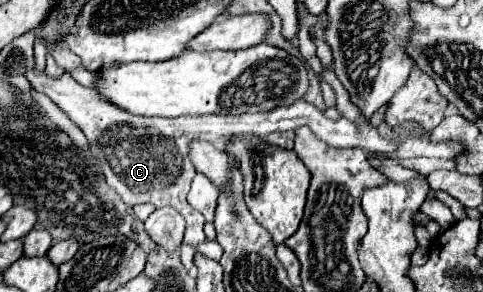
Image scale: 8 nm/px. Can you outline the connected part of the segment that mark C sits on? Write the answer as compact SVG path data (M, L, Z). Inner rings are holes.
M30 70L26 74L30 84L36 92L46 94L52 102L56 102L70 120L86 134L90 152L98 158L102 172L106 176L108 186L122 198L122 202L134 206L142 202L150 202L156 208L162 206L174 206L186 220L186 234L184 242L190 246L198 246L206 240L204 234L204 216L196 212L188 200L186 194L190 190L190 182L196 174L190 158L188 158L188 142L192 138L202 138L219 143L219 148L224 147L224 142L236 134L268 134L276 130L296 130L300 126L312 128L316 136L320 136L330 146L360 146L366 152L376 150L390 158L398 156L430 156L430 158L456 158L462 154L462 146L456 142L440 142L430 144L428 138L416 138L416 136L402 136L392 134L390 140L380 138L374 132L374 126L366 126L362 130L356 130L354 124L346 118L340 120L328 120L324 114L308 104L306 100L298 100L292 106L274 108L270 112L258 112L258 114L240 114L240 116L182 116L182 118L158 118L158 116L130 116L130 112L122 112L122 108L114 108L114 104L106 104L98 92L92 88L86 88L70 74L64 74L62 78L48 78L44 72L36 74L36 70Z

